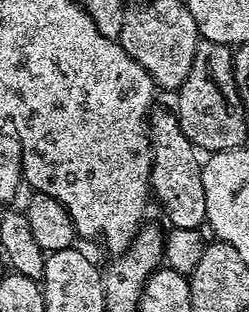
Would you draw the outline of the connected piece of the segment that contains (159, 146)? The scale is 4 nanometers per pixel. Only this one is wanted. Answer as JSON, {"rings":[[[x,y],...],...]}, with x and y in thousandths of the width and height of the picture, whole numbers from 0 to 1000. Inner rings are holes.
{"rings":[[[643,340],[622,343],[590,381],[590,429],[614,532],[602,542],[602,599],[691,731],[799,734],[831,692],[811,529],[787,471],[739,436],[711,369]]]}

